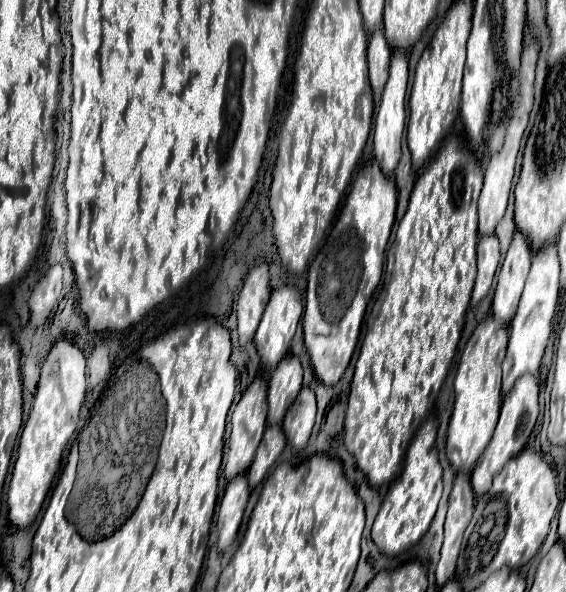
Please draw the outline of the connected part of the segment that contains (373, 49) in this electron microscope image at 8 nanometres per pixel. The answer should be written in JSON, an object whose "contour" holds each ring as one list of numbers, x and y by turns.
{"contour":[[379,28,371,34,369,48,367,48,369,80,371,80,375,104,379,104,379,98,381,98,383,88,389,78,389,60,391,60,391,48,387,46,387,40,383,36,383,28]]}

